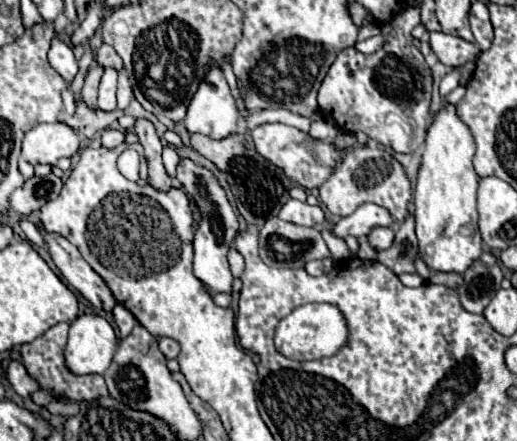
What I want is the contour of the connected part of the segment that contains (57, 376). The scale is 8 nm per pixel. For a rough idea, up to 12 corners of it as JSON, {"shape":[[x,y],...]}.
{"shape":[[67,323],[21,345],[27,373],[67,401],[107,397],[103,375],[75,375]]}

